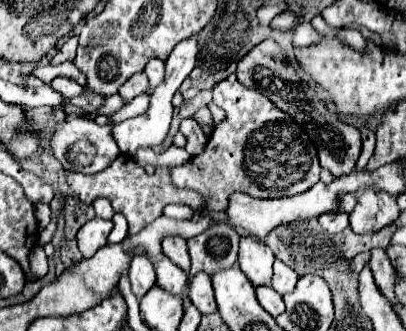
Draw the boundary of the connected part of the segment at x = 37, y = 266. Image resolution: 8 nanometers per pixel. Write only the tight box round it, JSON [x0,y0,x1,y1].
[29,249,48,277]

